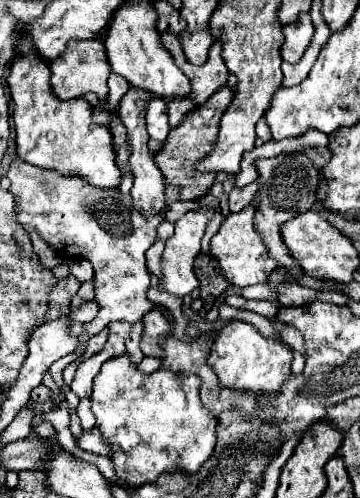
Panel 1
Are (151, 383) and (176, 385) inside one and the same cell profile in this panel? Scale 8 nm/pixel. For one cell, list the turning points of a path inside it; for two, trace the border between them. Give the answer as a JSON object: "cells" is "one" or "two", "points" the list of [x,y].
{"cells":"one","points":[[159,377]]}

